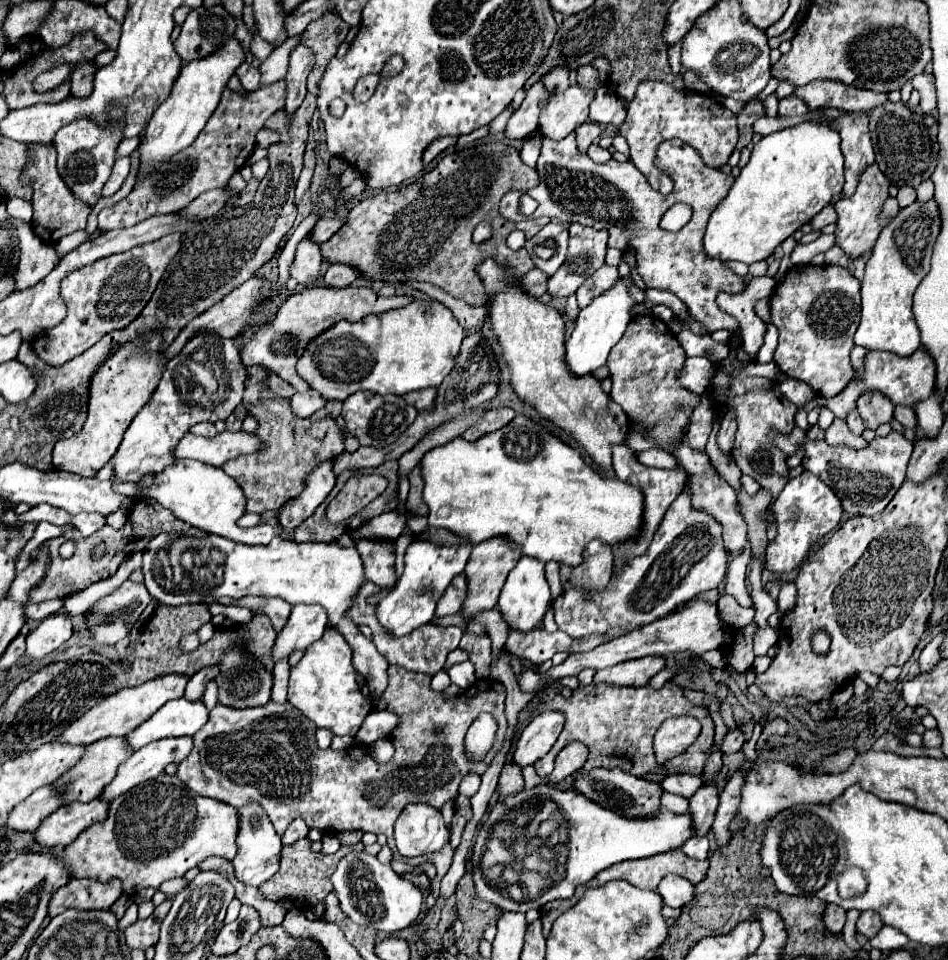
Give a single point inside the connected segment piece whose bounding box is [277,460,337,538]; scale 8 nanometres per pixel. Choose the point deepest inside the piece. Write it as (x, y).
(321, 480)

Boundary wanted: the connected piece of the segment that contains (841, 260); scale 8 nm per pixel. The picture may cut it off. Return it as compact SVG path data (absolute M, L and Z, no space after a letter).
M833 246L831 250L825 252L825 264L841 264L841 266L849 266L849 258L847 258L847 254L845 254L841 248Z

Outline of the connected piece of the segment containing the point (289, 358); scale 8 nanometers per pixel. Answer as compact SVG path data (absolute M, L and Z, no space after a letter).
M317 286L303 288L295 294L291 294L279 306L277 314L271 320L259 324L253 330L251 338L241 346L241 362L245 366L259 364L259 366L271 370L273 374L277 374L281 380L289 382L297 392L307 392L309 384L301 380L295 366L297 366L297 360L301 358L301 352L305 352L305 346L309 344L309 340L313 340L313 336L319 336L319 332L325 332L325 328L331 328L339 320L357 322L369 314L401 308L409 302L411 302L409 296L385 298L385 296L379 296L377 292L373 292L371 288L353 288L353 286L343 288L343 290L317 288Z

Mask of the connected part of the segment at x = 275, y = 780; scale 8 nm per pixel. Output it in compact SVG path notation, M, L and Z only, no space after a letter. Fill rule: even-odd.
M389 666L389 686L383 698L389 704L389 711L401 718L401 724L392 732L397 734L391 736L395 754L385 764L375 764L375 760L369 758L367 748L359 746L345 750L319 750L315 724L287 702L269 702L245 710L217 704L209 710L205 728L199 728L193 734L193 752L179 764L177 778L193 792L235 808L249 800L259 802L279 836L283 836L295 818L303 818L309 828L319 828L327 834L343 830L383 832L387 834L395 860L409 864L431 862L437 868L437 874L445 876L453 860L451 844L445 844L437 854L405 858L395 846L393 824L409 802L425 802L441 808L457 794L459 782L469 770L475 768L477 774L483 774L489 768L493 756L503 746L507 730L503 714L505 686L497 680L477 680L475 690L471 686L457 698L445 700L441 692L429 688L429 682L431 676L409 672L401 666ZM481 712L489 712L497 720L499 732L491 750L485 754L485 760L475 762L469 760L465 752L465 734Z

